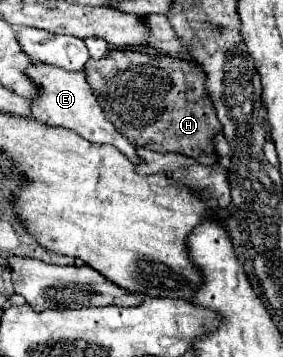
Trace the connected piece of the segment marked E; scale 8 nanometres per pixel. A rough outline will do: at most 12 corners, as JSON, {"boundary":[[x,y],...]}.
{"boundary":[[38,62],[34,120],[112,144],[138,162],[96,102],[84,72]]}

